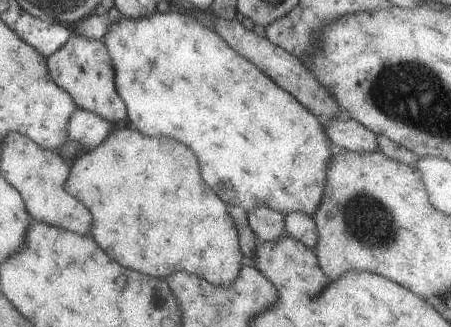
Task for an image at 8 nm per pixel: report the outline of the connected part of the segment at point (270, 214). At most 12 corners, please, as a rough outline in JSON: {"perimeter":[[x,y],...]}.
{"perimeter":[[274,209],[248,211],[254,233],[263,241],[286,234],[286,216]]}

